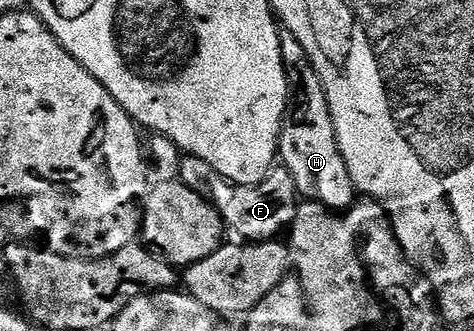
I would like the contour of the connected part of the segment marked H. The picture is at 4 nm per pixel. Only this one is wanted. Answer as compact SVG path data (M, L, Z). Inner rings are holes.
M281 31L279 53L283 53L283 69L289 86L289 103L285 106L285 120L281 122L281 136L277 142L280 166L291 173L302 200L321 203L338 213L348 211L359 192L351 181L351 173L347 173L343 153L339 153L325 86L307 57L307 49L299 45L295 33Z

